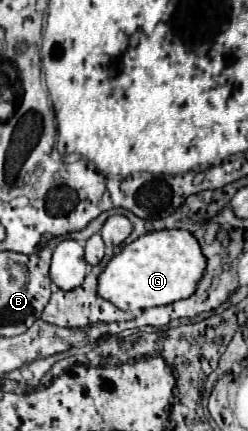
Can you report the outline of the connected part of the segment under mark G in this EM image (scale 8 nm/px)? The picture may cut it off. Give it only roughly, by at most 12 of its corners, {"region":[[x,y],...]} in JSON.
{"region":[[187,230],[147,232],[99,274],[121,310],[189,298],[205,256]]}

